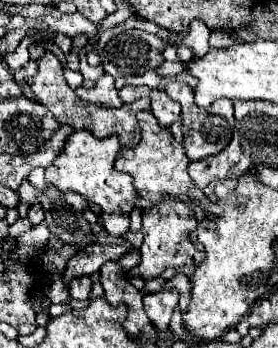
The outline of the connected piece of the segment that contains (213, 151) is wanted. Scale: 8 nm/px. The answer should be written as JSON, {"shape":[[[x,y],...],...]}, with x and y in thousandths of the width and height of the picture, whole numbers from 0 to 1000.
{"shape":[[[608,233],[601,250],[594,250],[594,267],[622,284],[622,290],[644,290],[651,307],[658,307],[658,422],[673,434],[673,451],[687,463],[723,463],[737,451],[759,451],[759,445],[781,445],[788,434],[802,434],[817,422],[817,411],[831,405],[831,376],[838,376],[838,359],[845,359],[845,342],[838,342],[838,290],[831,284],[781,284],[745,319],[730,319],[723,307],[701,302],[694,279],[694,256],[651,233]]]}

